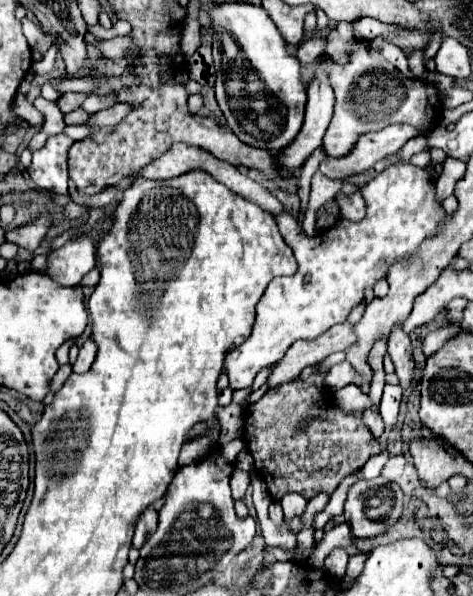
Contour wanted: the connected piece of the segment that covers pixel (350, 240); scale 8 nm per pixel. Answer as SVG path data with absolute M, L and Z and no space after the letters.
M399 163L383 169L375 179L361 187L367 203L367 215L353 223L339 219L333 227L307 237L297 229L297 221L285 213L277 217L277 225L297 259L297 273L275 277L261 301L257 303L257 319L251 337L225 357L229 387L251 387L255 375L273 365L297 339L315 339L331 325L343 323L353 307L357 307L365 289L385 279L391 265L407 265L411 255L425 239L431 239L445 227L445 209L435 197L435 181L427 169L411 163Z

